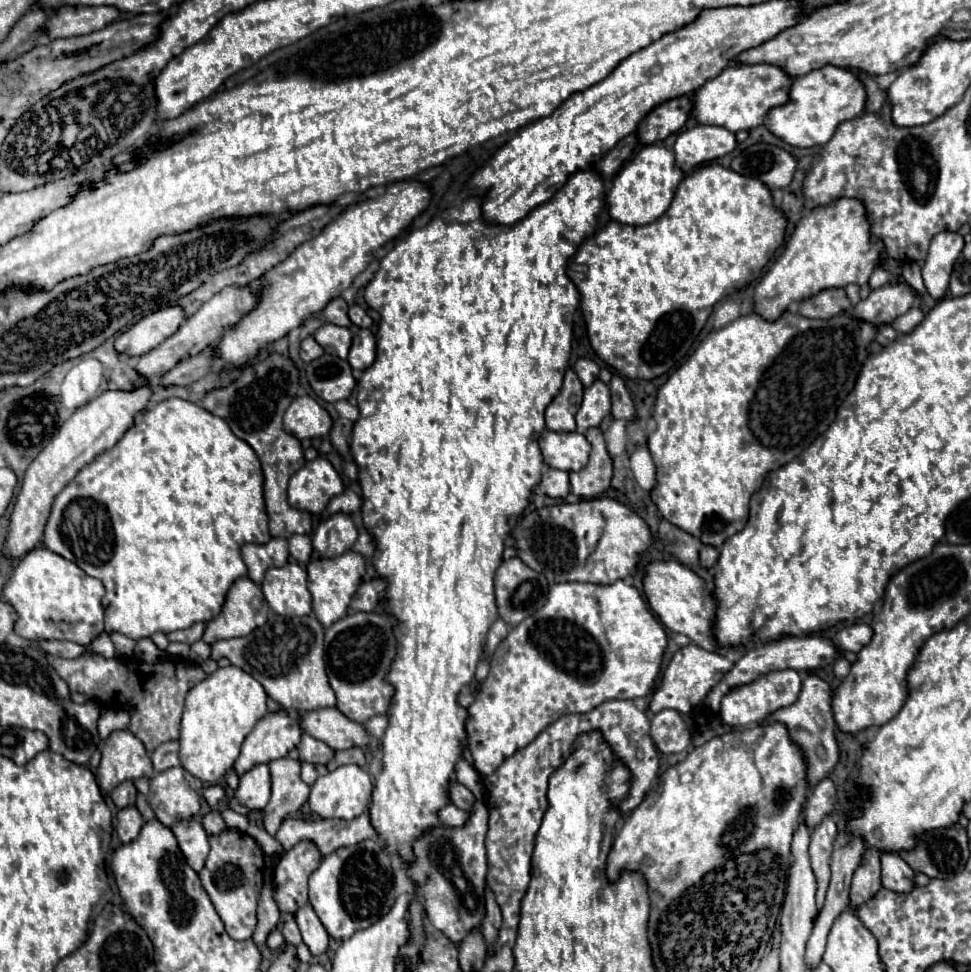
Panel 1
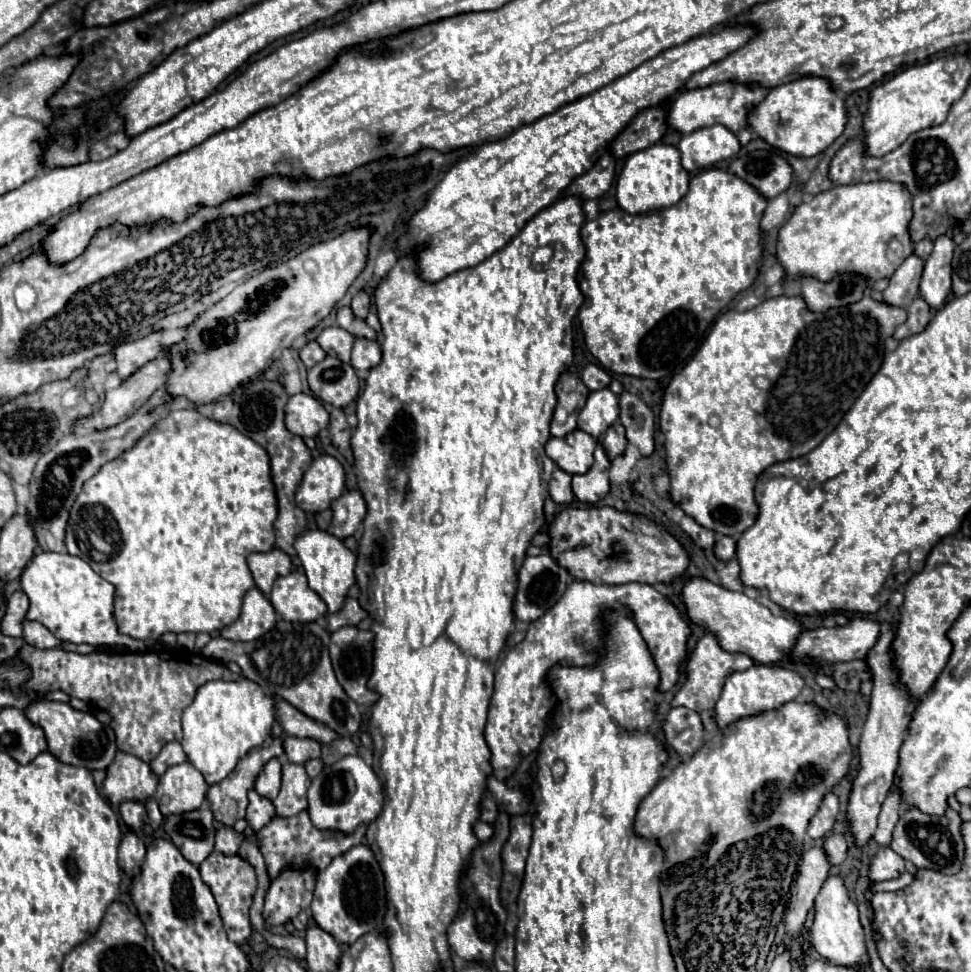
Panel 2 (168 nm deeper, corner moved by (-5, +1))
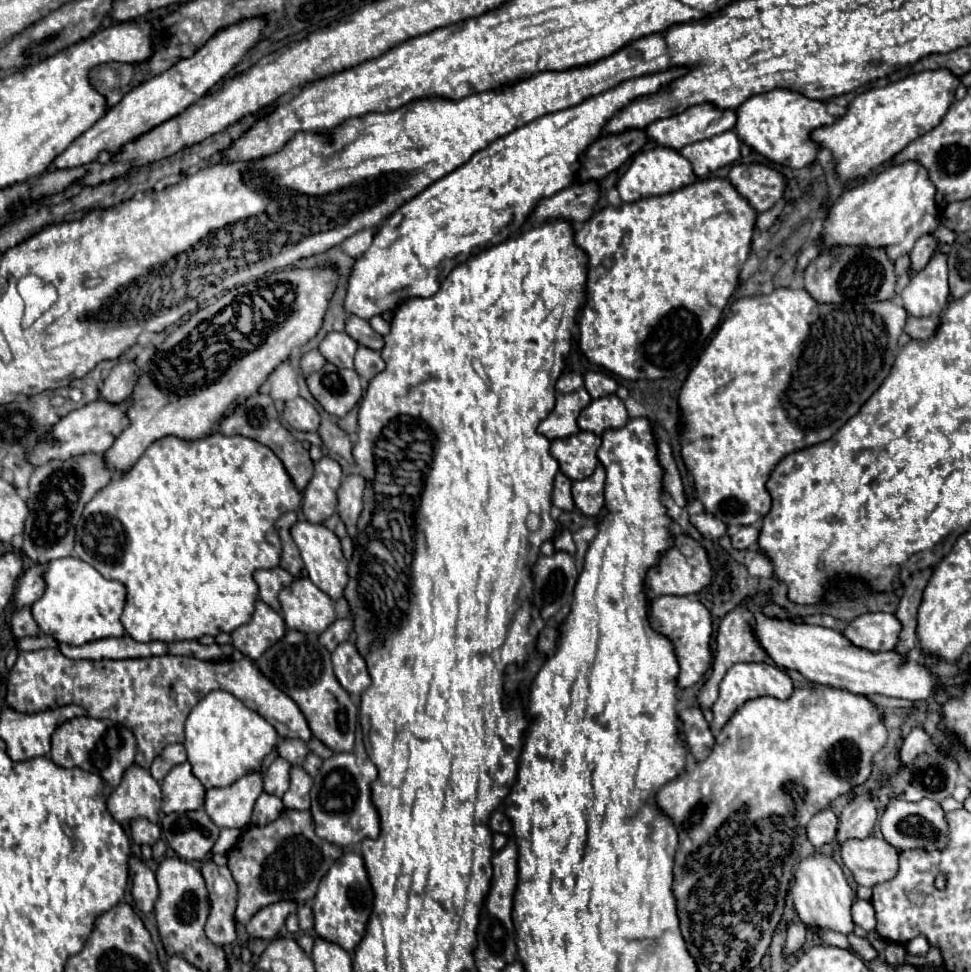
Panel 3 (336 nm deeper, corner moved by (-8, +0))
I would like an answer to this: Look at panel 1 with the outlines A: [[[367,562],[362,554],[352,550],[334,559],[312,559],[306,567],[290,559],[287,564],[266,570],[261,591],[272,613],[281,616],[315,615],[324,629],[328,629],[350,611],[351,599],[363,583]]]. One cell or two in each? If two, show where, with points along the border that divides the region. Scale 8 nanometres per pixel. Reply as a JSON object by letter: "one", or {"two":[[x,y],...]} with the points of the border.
{"A":{"two":[[306,567],[306,586],[310,594],[312,614]]}}

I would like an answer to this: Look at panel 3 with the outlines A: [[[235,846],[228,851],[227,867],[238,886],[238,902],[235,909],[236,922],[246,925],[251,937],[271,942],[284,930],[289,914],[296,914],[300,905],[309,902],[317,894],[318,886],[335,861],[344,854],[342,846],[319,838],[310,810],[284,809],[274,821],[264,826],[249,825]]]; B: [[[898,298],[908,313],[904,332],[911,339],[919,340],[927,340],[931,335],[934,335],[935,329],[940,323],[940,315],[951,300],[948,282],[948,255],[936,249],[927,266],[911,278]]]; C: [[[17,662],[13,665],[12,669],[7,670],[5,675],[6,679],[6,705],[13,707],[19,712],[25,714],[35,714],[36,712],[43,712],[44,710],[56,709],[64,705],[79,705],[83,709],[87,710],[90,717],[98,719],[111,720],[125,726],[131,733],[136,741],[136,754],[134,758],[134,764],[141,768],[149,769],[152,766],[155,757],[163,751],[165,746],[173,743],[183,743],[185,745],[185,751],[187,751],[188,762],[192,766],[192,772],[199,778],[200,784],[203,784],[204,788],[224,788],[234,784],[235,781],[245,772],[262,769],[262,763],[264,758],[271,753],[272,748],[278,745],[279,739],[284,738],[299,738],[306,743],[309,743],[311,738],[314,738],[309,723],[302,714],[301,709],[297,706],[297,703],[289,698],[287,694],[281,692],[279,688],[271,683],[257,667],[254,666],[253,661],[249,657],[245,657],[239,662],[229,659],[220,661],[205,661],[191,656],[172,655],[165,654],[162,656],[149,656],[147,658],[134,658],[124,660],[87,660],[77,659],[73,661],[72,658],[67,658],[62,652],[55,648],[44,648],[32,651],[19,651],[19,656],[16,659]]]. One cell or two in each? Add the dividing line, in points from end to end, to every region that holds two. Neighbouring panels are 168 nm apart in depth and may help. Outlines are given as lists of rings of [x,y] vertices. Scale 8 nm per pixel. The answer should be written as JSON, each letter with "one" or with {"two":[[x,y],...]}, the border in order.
{"A":{"two":[[300,904],[294,899],[279,899],[261,907],[247,924]]},"B":{"two":[[908,315],[924,316],[939,316]]},"C":{"two":[[280,738],[254,709],[225,689],[212,689],[186,715],[183,742]]}}

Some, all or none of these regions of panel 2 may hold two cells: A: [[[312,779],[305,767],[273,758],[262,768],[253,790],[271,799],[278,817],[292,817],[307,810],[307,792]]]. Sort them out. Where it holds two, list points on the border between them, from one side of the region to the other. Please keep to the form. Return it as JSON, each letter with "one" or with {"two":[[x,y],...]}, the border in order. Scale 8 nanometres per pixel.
{"A":{"two":[[282,761],[280,788],[273,800]]}}

